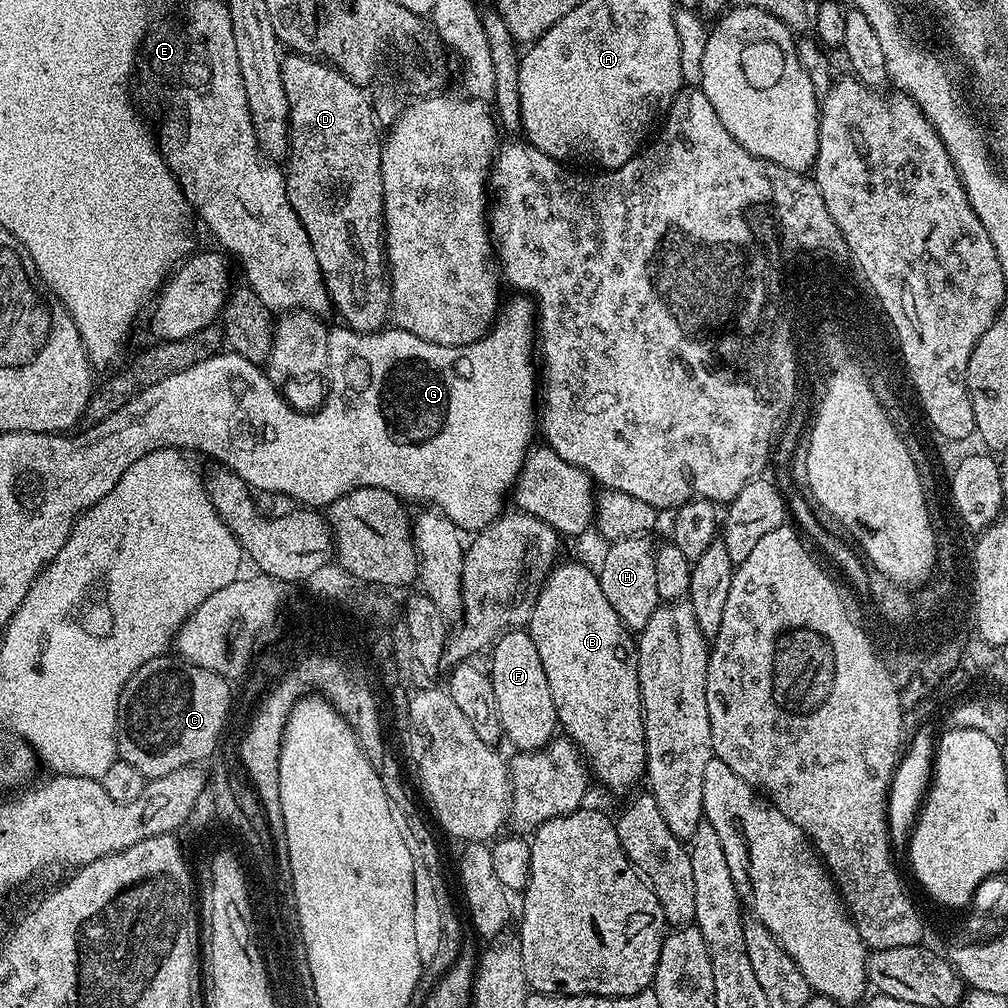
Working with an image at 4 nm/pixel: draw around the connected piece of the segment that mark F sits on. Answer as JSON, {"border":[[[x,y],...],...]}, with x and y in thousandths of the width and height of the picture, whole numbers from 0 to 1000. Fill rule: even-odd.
{"border":[[[523,625],[503,627],[497,631],[486,644],[488,663],[486,670],[490,677],[490,689],[494,696],[494,708],[498,712],[498,720],[503,737],[508,737],[509,743],[518,746],[530,746],[541,742],[553,729],[554,715],[550,704],[550,692],[546,692],[546,680],[542,677],[542,665],[538,665],[538,653],[534,653],[534,645]]]}

